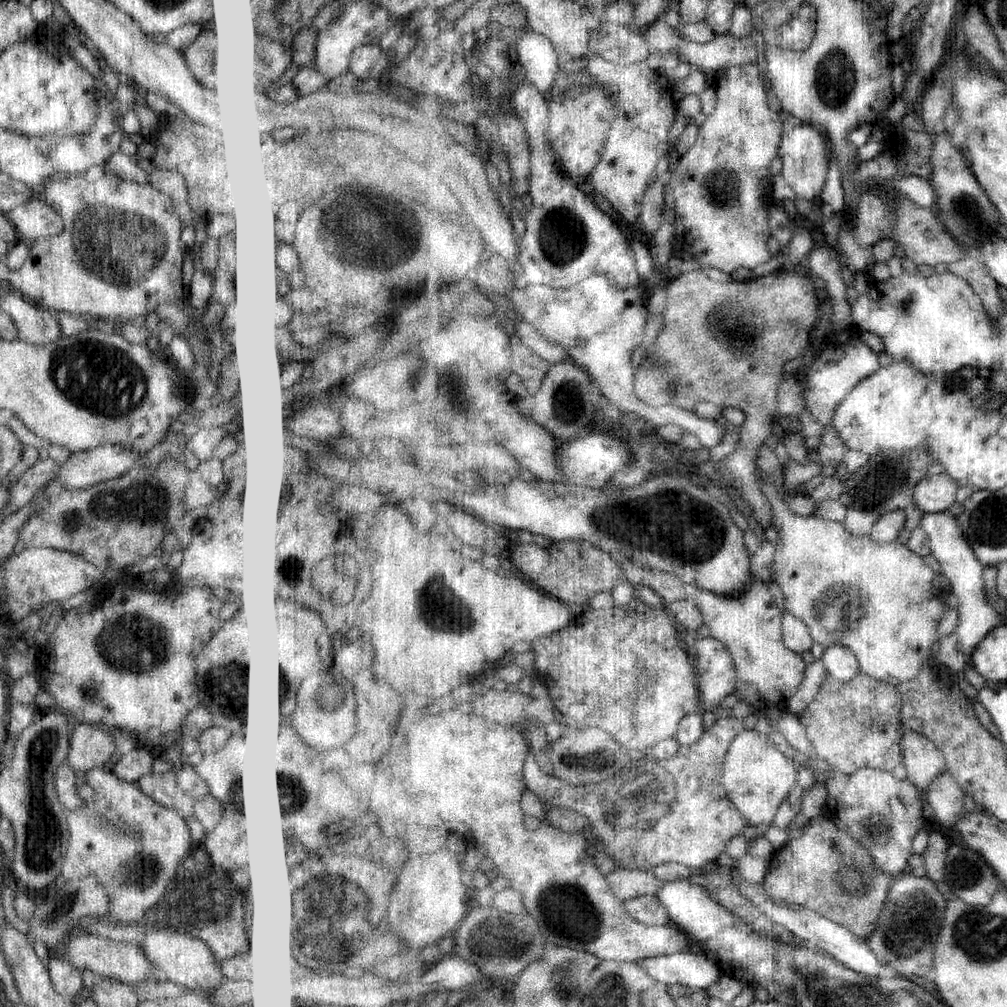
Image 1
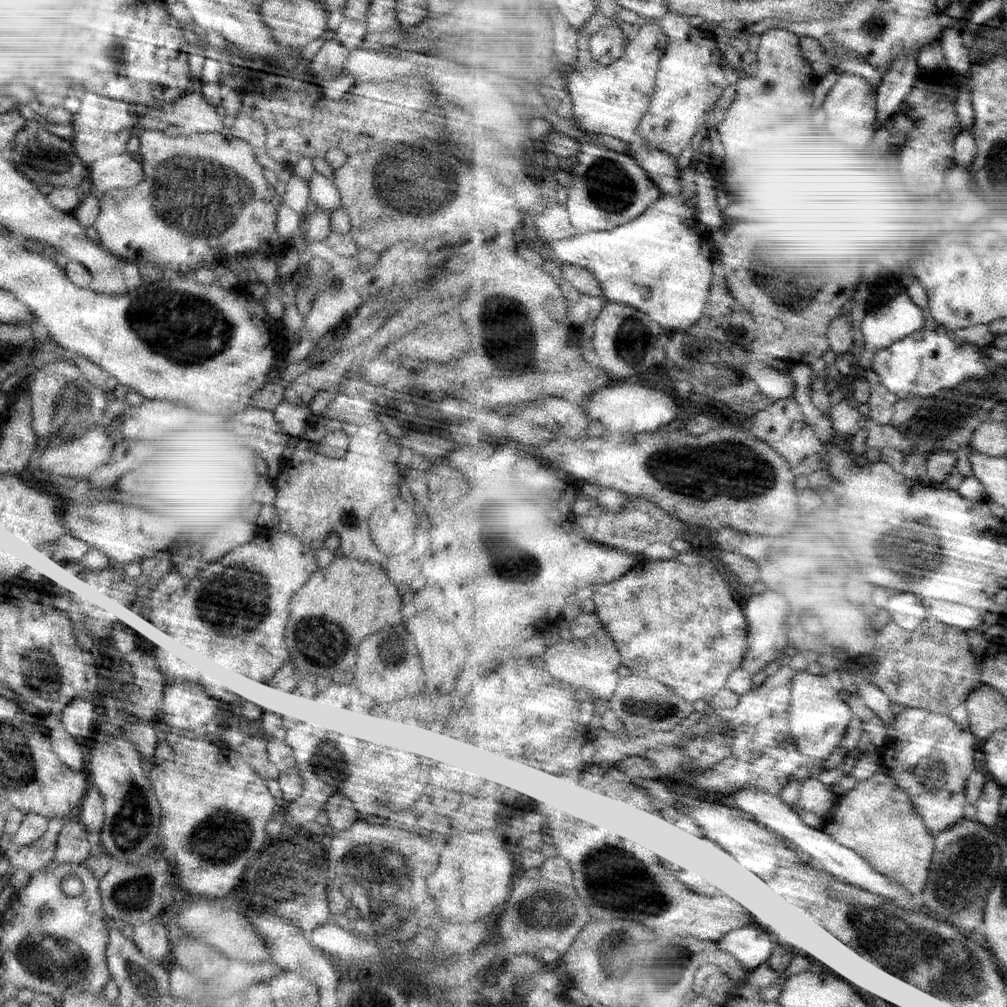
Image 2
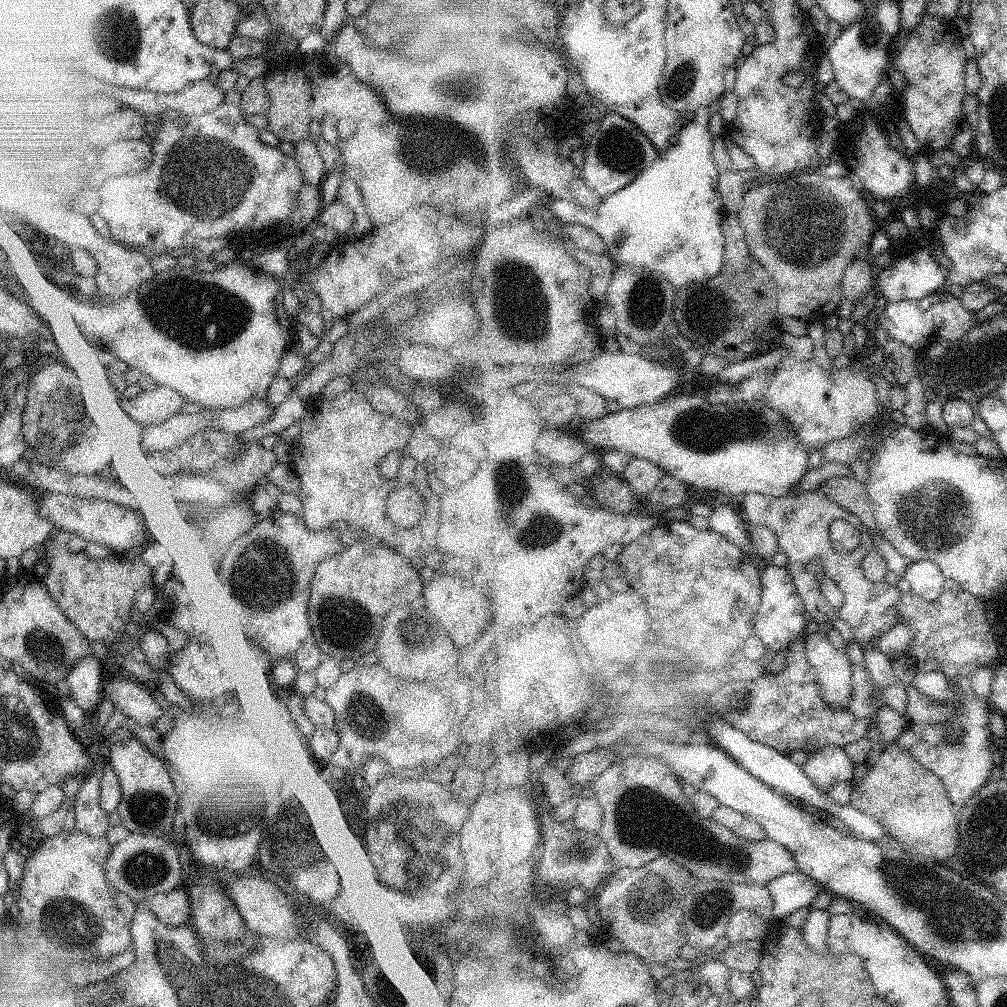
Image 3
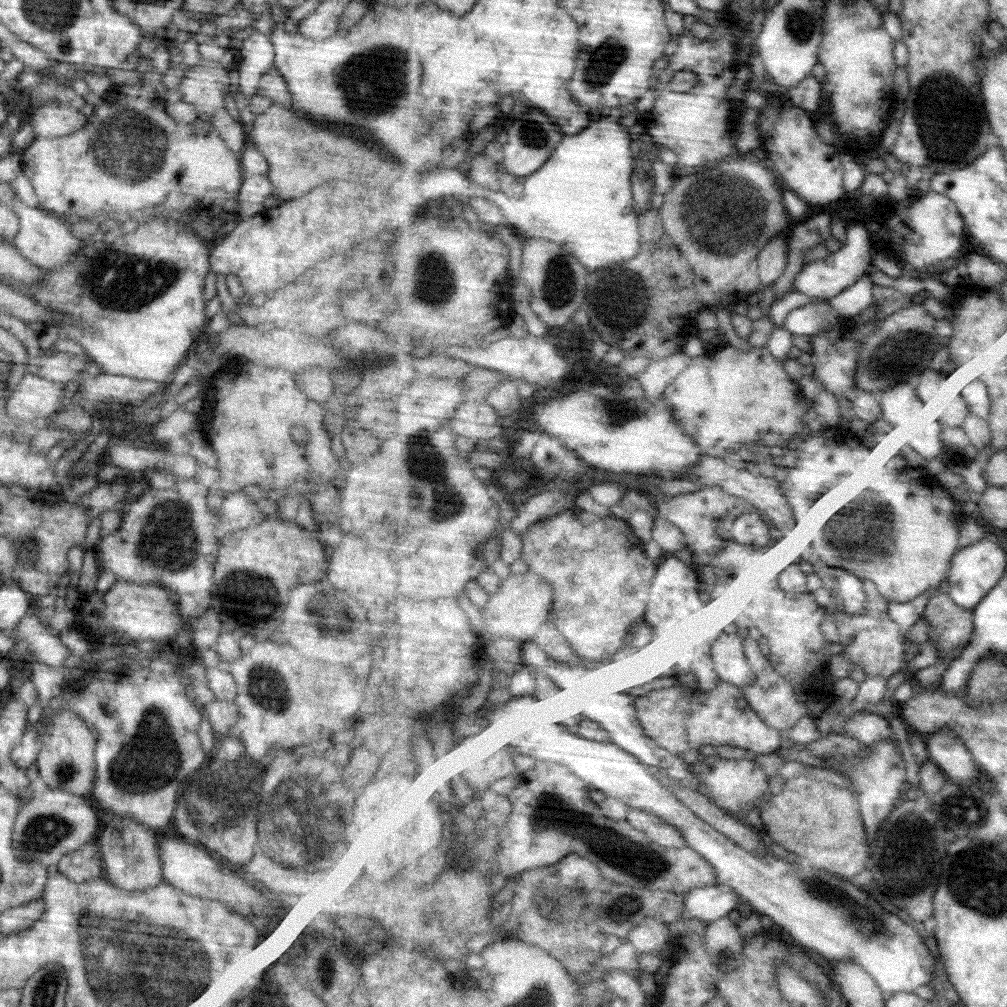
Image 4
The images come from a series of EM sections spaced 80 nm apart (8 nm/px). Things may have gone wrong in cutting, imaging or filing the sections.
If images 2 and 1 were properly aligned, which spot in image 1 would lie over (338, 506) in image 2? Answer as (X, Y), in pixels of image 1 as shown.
(280, 557)

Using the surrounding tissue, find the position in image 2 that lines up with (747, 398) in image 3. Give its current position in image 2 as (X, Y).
(729, 433)

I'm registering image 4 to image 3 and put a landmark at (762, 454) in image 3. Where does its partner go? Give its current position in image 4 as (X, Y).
(669, 443)

